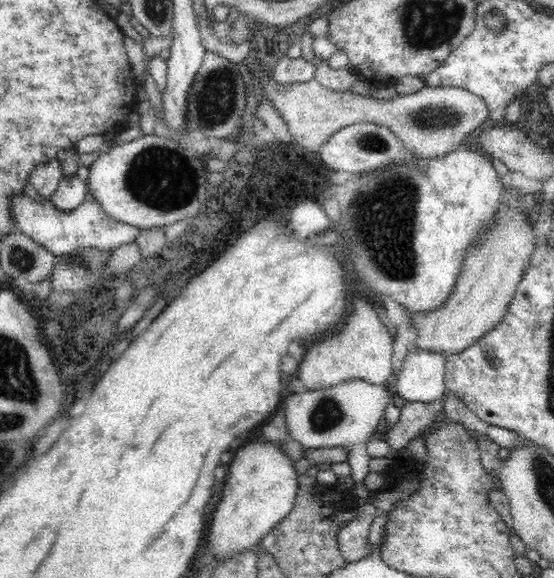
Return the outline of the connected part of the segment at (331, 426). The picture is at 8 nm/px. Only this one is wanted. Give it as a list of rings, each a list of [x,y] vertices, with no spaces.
[[[350,380],[327,390],[305,390],[301,394],[292,394],[284,402],[284,417],[290,439],[298,442],[304,450],[344,448],[352,479],[363,483],[370,472],[369,461],[372,459],[366,445],[374,439],[374,431],[390,404],[388,389],[364,380]]]

